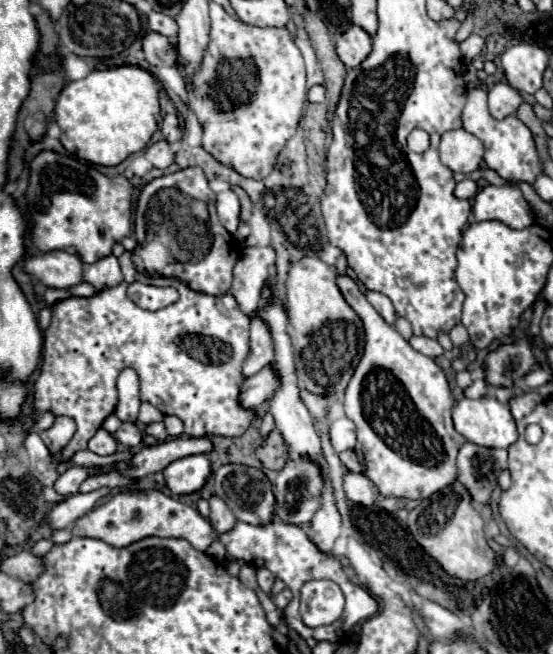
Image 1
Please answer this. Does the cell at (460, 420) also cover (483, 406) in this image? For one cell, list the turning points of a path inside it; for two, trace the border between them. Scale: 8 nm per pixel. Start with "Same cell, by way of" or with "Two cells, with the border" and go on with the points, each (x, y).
Same cell, by way of (472, 414)

